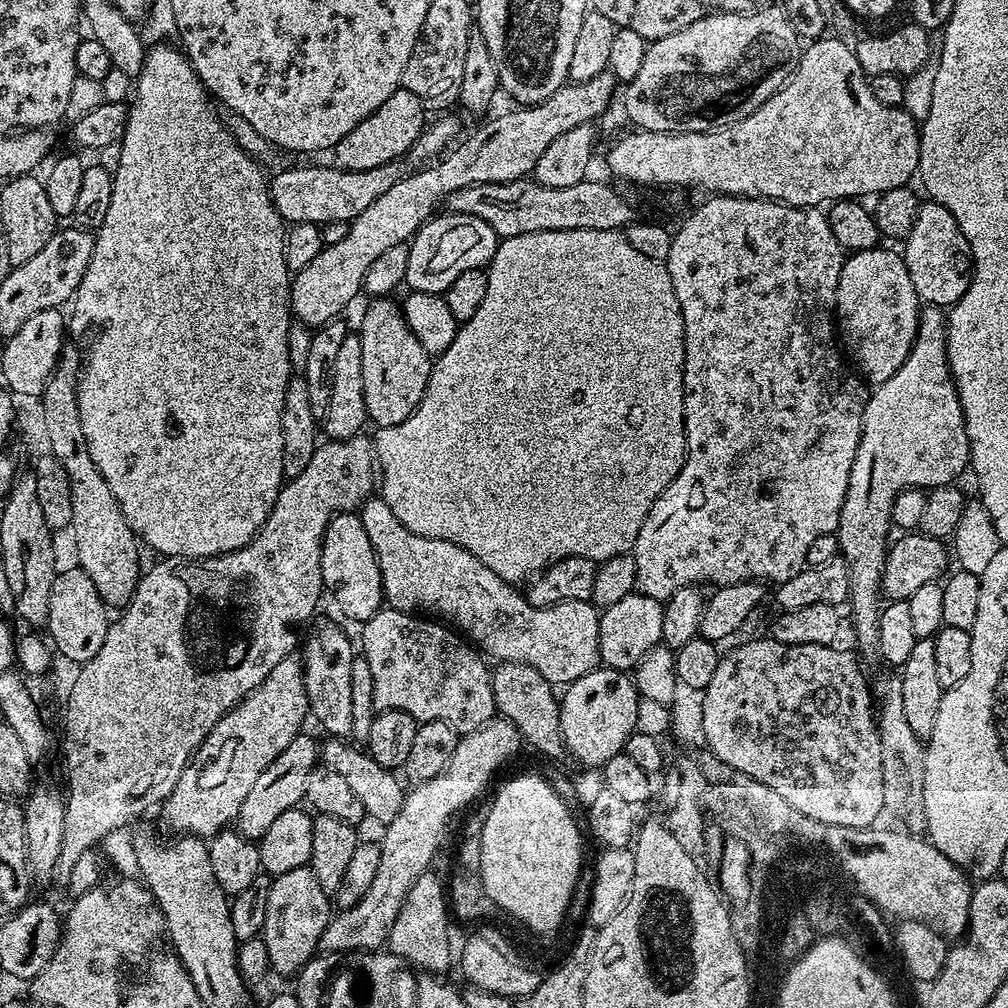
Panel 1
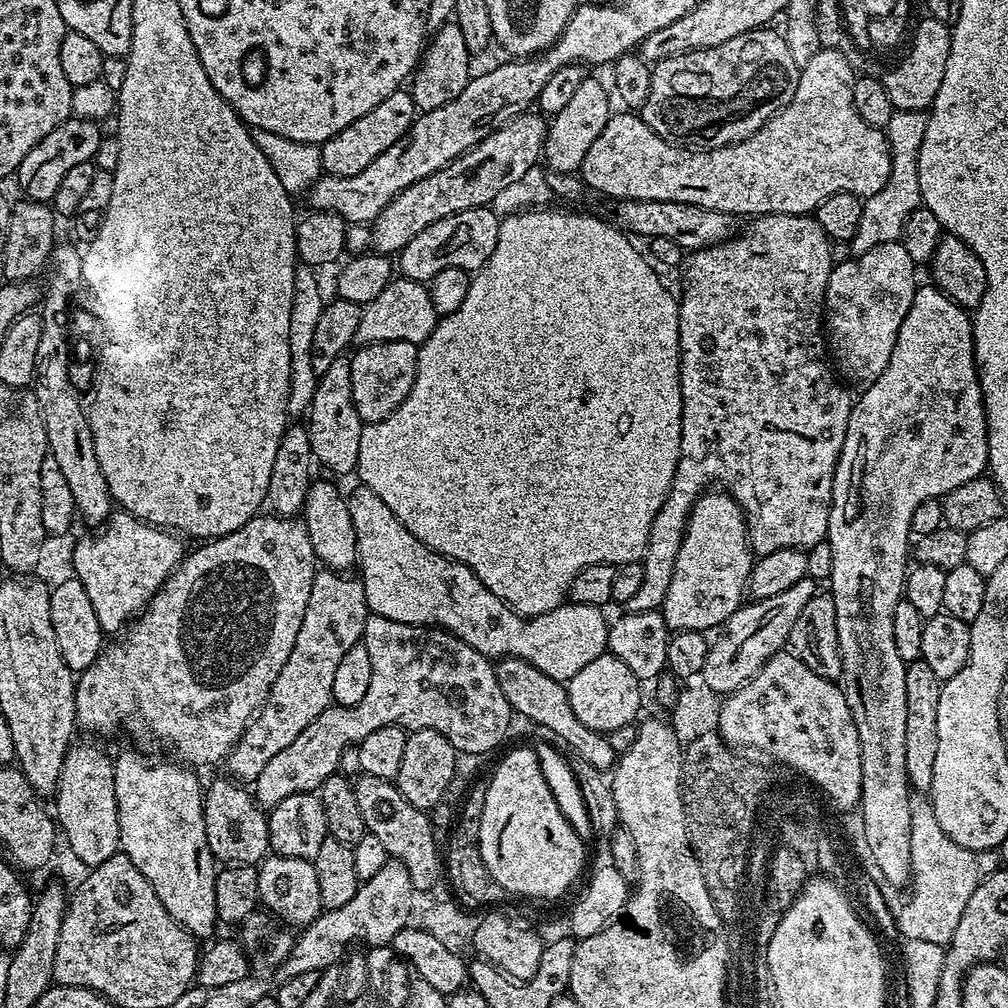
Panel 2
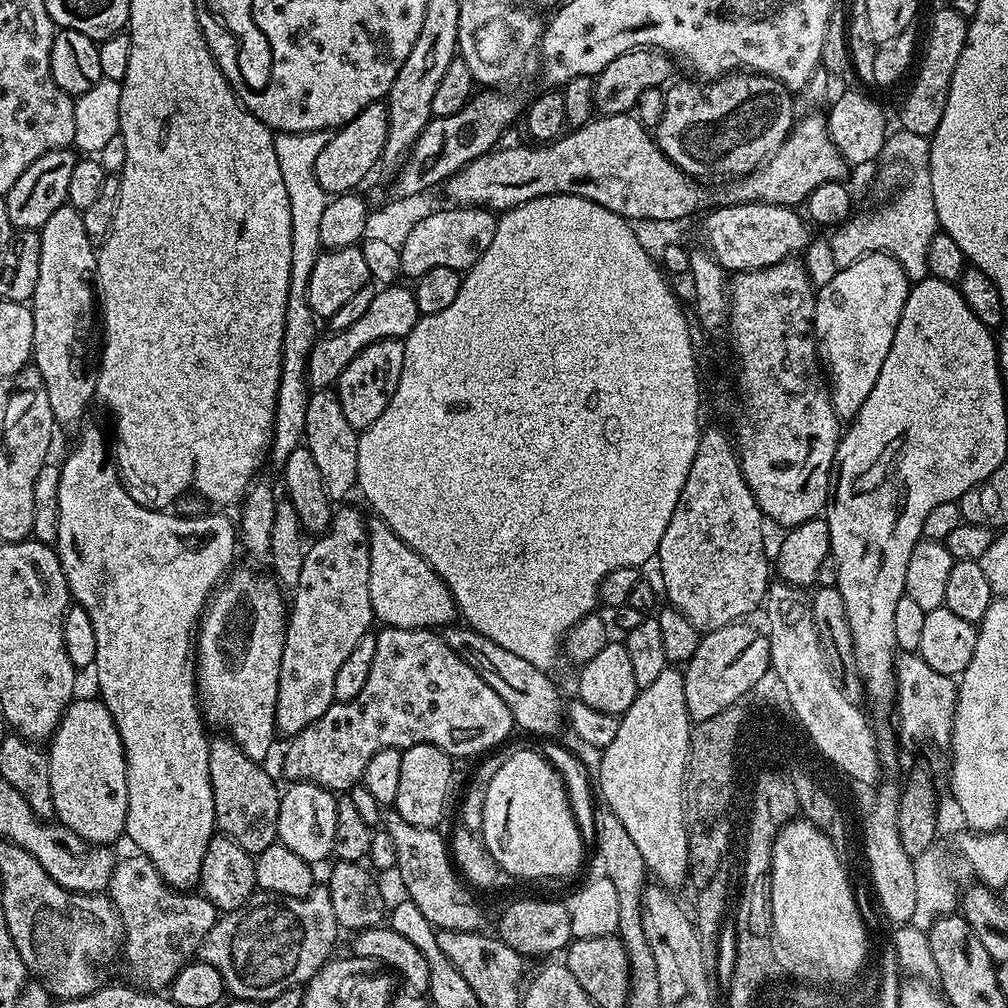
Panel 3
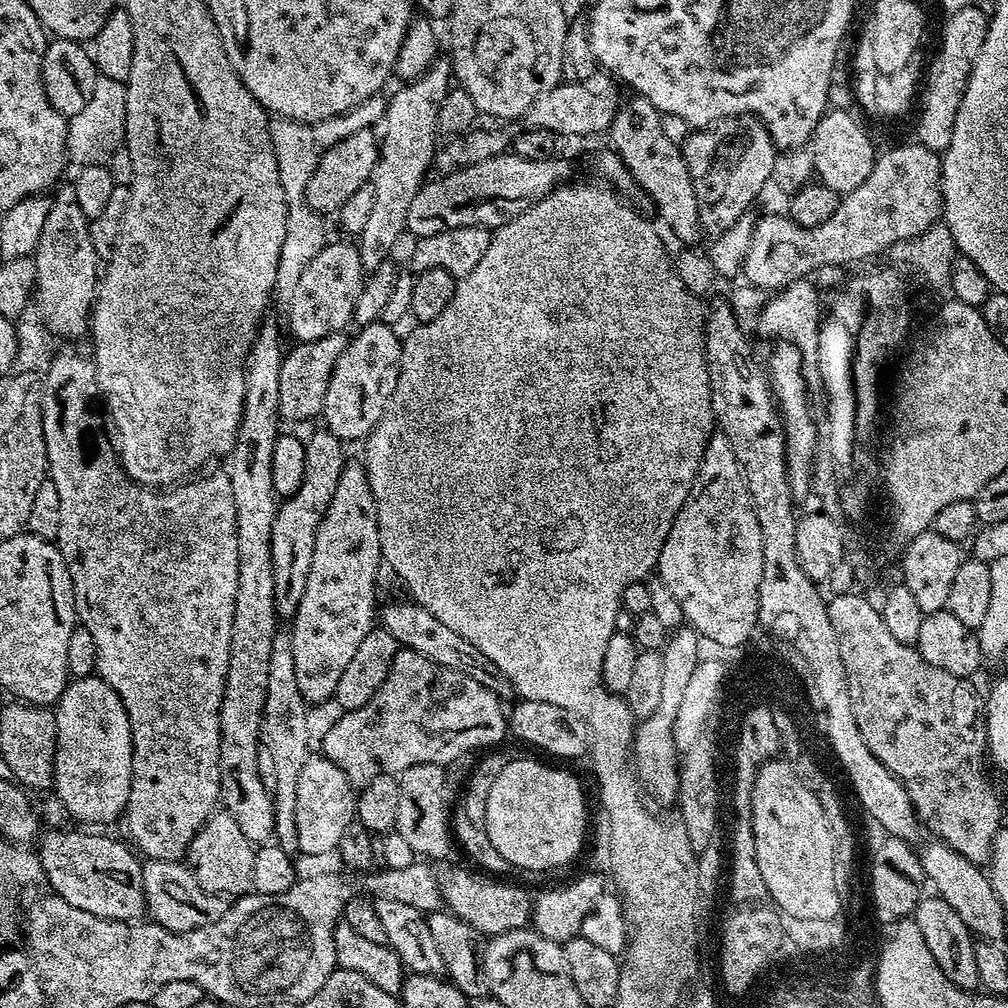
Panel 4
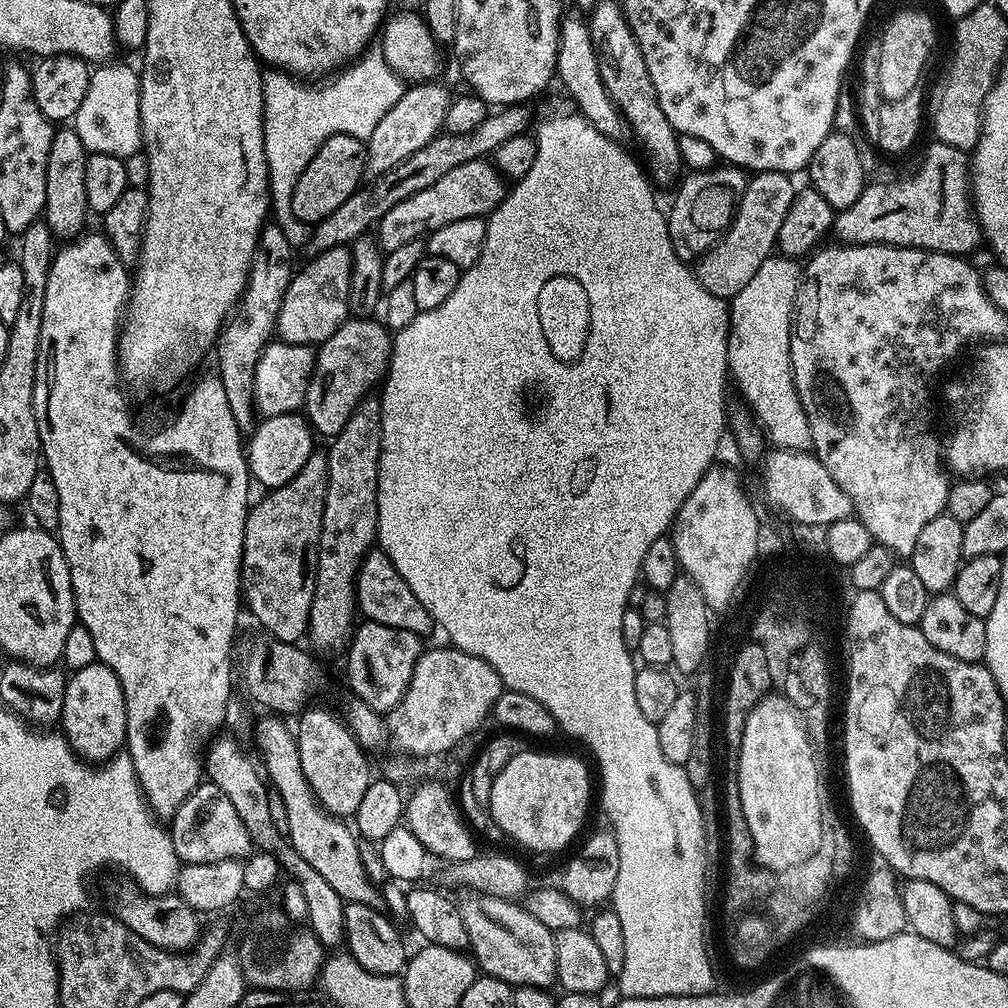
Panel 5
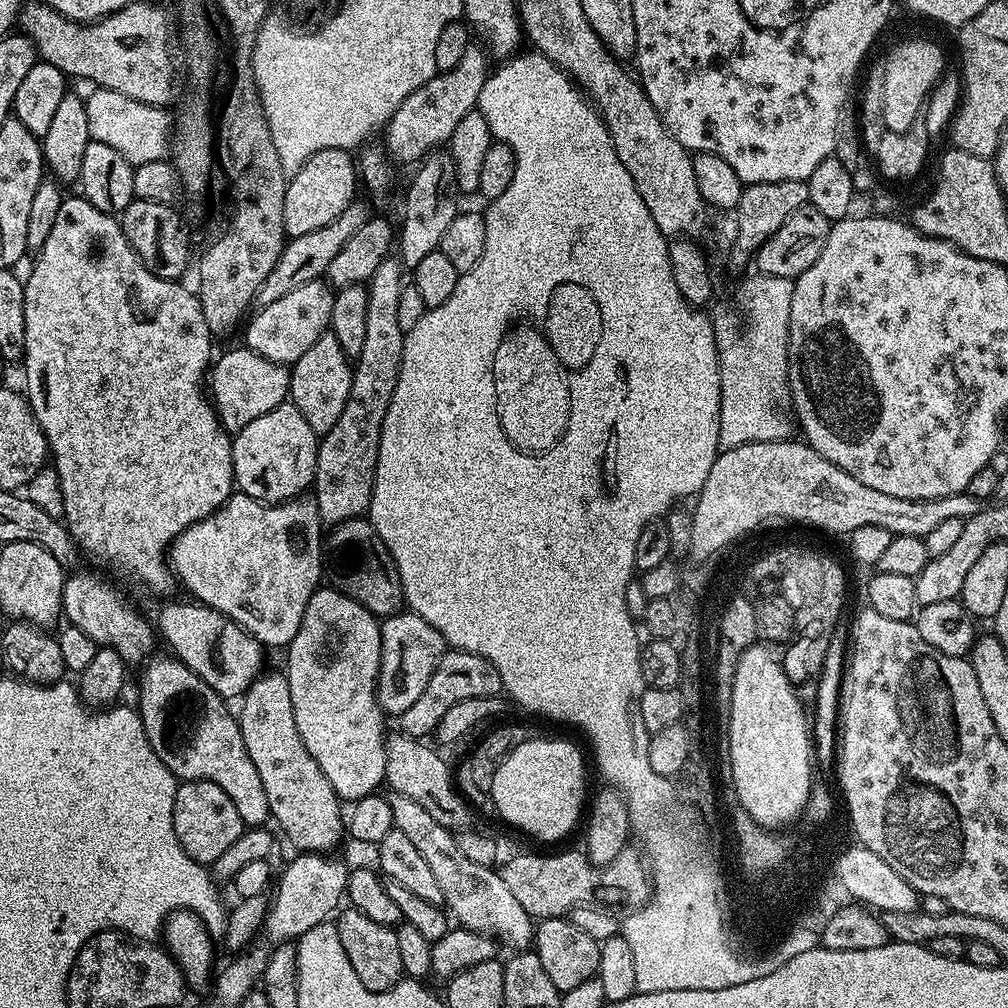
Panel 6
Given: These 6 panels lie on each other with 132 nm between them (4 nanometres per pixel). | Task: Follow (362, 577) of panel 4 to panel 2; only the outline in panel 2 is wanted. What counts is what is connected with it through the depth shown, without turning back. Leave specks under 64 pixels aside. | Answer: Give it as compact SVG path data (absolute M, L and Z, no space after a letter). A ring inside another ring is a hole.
M317 571L310 586L310 602L306 602L302 630L298 630L298 638L294 638L294 650L290 650L290 658L286 658L286 666L282 666L282 674L278 674L268 701L252 717L240 742L226 757L226 765L233 772L229 773L237 781L254 782L266 762L286 750L286 746L333 703L334 669L350 646L363 641L369 615L366 590L359 578L344 572Z

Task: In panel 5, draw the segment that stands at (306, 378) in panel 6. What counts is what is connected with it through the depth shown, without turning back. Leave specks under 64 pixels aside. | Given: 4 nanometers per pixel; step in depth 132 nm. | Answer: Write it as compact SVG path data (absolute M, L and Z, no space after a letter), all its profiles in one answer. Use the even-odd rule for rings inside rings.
M349 318L316 348L314 370L302 409L313 433L321 432L325 438L331 438L350 422L350 414L373 391L372 387L383 381L392 357L392 341L389 329L379 319Z

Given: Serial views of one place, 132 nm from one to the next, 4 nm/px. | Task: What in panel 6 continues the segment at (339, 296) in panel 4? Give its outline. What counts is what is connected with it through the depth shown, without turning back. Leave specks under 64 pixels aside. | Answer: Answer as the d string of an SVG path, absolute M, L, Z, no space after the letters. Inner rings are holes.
M323 279L306 282L306 286L298 286L291 294L278 298L278 302L270 302L259 309L256 317L253 315L243 329L243 343L254 354L260 354L270 362L285 366L295 364L324 332L329 331L330 310L334 292Z

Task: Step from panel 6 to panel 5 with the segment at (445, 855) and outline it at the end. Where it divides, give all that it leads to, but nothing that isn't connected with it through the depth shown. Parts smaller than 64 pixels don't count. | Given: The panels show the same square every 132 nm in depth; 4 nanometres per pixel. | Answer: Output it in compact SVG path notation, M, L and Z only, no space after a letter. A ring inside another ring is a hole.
M468 894L464 901L459 901L458 911L462 922L468 931L468 948L474 957L479 971L485 976L502 978L502 982L522 988L547 988L551 989L557 983L555 935L534 914L530 914L519 903L512 900L503 900L497 896L483 894Z

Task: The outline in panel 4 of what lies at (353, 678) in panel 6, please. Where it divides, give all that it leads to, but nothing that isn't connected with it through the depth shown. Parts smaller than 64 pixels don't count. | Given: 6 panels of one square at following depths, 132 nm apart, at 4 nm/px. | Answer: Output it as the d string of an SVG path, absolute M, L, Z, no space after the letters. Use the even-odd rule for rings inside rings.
M310 754L298 773L298 798L294 819L298 825L298 846L303 855L324 856L336 852L338 838L356 815L357 789L350 778L328 756Z

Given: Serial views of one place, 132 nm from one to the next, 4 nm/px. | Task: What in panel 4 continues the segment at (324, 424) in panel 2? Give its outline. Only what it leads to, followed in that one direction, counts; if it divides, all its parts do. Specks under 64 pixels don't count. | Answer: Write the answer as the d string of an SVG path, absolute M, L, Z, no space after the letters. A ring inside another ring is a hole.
M319 430L312 437L304 440L306 450L306 470L302 474L302 482L296 492L289 492L279 501L272 527L272 561L274 562L274 602L276 614L280 618L291 618L298 610L298 602L302 602L302 593L306 590L306 578L310 574L310 558L314 558L314 534L326 514L326 506L330 506L330 498L334 498L334 489L338 486L338 477L342 475L342 466L346 459L345 441L339 440L333 432Z

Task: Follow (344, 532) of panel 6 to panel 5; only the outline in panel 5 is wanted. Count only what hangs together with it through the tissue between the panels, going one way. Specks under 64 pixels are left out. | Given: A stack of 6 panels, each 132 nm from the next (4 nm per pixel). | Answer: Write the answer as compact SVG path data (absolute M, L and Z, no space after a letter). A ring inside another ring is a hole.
M379 550L369 552L360 563L356 575L356 606L364 620L373 620L382 626L394 626L394 630L410 630L421 638L427 637L427 632L434 628L430 610L418 602L414 590L410 590L402 574L394 570L394 562L390 562L386 553Z

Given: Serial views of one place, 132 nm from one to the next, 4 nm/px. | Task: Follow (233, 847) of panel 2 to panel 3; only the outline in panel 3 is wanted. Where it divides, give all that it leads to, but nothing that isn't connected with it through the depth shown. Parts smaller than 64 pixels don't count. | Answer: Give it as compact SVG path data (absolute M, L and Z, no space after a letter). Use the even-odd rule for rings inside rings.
M220 734L210 744L210 782L214 794L214 818L219 835L229 836L242 850L253 854L277 843L278 806L281 789L276 789L263 763L246 758L246 754L227 735Z

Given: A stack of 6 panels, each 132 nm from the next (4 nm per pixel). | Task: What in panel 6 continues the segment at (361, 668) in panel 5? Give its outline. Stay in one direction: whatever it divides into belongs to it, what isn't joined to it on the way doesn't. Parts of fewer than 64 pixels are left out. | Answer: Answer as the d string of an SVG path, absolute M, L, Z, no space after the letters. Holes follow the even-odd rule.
M401 610L395 616L386 616L380 620L380 671L376 673L376 701L389 717L403 717L414 701L426 690L430 674L446 651L442 634L426 622L418 613Z

